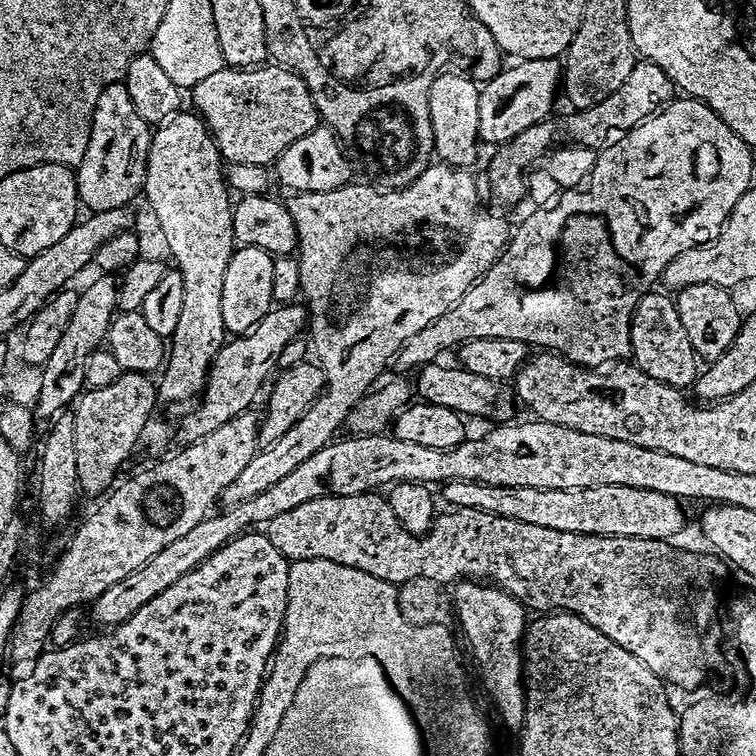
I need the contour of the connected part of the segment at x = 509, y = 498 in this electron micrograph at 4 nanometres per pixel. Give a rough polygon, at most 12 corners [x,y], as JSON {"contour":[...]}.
{"contour":[[451,481],[454,508],[583,536],[666,542],[681,501],[636,487],[499,490]]}

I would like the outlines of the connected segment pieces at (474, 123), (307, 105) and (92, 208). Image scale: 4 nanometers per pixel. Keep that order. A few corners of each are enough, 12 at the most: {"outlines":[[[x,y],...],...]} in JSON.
{"outlines":[[[454,72],[429,90],[437,161],[476,160],[477,81]],[[233,68],[190,90],[228,164],[271,165],[318,127],[303,80]],[[123,82],[98,94],[74,168],[89,213],[141,195],[152,134]]]}

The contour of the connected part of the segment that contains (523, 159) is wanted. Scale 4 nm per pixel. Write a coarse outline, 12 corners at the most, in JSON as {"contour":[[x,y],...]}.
{"contour":[[638,62],[598,106],[557,115],[497,147],[489,194],[526,196],[526,177],[568,141],[617,144],[673,96],[662,69]]}

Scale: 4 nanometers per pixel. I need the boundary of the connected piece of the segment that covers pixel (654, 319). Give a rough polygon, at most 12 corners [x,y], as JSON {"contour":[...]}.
{"contour":[[645,292],[628,331],[650,378],[691,389],[698,375],[675,299]]}

